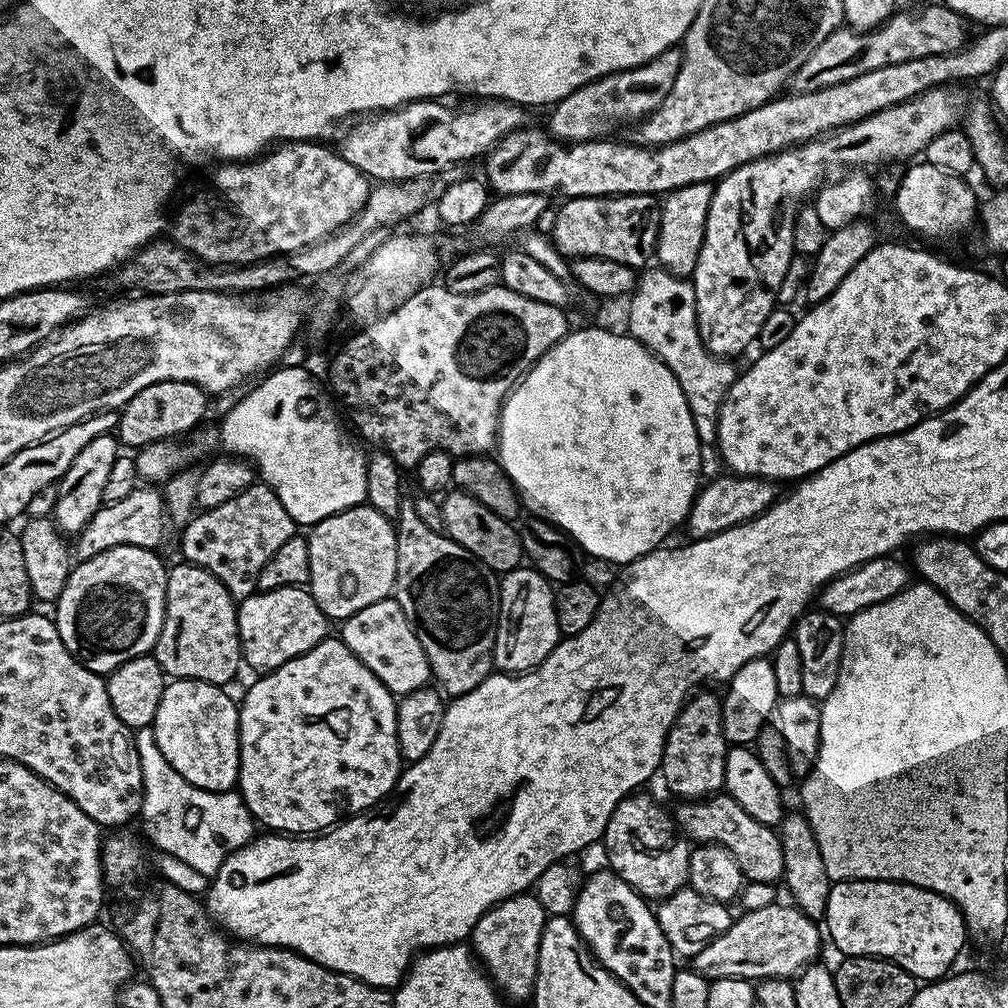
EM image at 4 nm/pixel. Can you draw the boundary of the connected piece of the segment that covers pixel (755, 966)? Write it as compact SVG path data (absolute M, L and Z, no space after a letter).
M775 902L762 906L761 909L750 909L742 916L737 915L731 926L718 938L711 940L698 954L690 958L690 966L698 974L705 976L710 982L718 978L742 978L753 982L761 982L776 977L792 978L804 971L809 964L817 959L820 952L820 936L822 940L822 928L817 921L811 920L806 914L802 914L799 908L791 903Z

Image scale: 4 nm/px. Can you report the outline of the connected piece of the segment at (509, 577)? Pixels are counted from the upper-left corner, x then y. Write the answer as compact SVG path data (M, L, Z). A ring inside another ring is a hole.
M521 566L513 572L503 573L500 580L500 606L496 614L496 641L492 651L493 665L501 673L531 672L552 653L554 646L560 643L562 637L558 626L558 616L554 614L555 597L553 585L541 572L531 566Z

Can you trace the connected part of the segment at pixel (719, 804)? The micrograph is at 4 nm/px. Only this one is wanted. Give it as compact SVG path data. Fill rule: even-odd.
M713 794L681 805L681 808L675 809L674 812L674 819L680 831L697 845L721 844L726 850L730 850L745 881L776 884L783 877L782 846L777 829L773 825L750 818L750 814L746 814L746 810L742 810L742 806L738 806L732 796Z

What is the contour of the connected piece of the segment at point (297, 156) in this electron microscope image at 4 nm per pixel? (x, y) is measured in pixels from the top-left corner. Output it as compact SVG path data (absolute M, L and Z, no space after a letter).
M281 142L271 150L265 151L263 154L243 162L224 162L219 165L220 168L212 176L212 181L181 210L176 216L176 221L171 221L170 232L172 228L171 239L179 244L181 248L196 257L197 260L203 260L205 264L213 266L231 266L233 264L253 264L259 260L265 260L271 256L284 256L287 252L294 250L302 250L302 246L310 246L314 242L318 242L322 238L326 238L330 234L334 234L343 224L349 224L354 220L357 214L362 210L362 206L366 206L366 198L370 191L370 181L364 173L360 172L354 166L350 166L350 162L346 162L346 158L340 156L339 151L323 148L320 142Z

